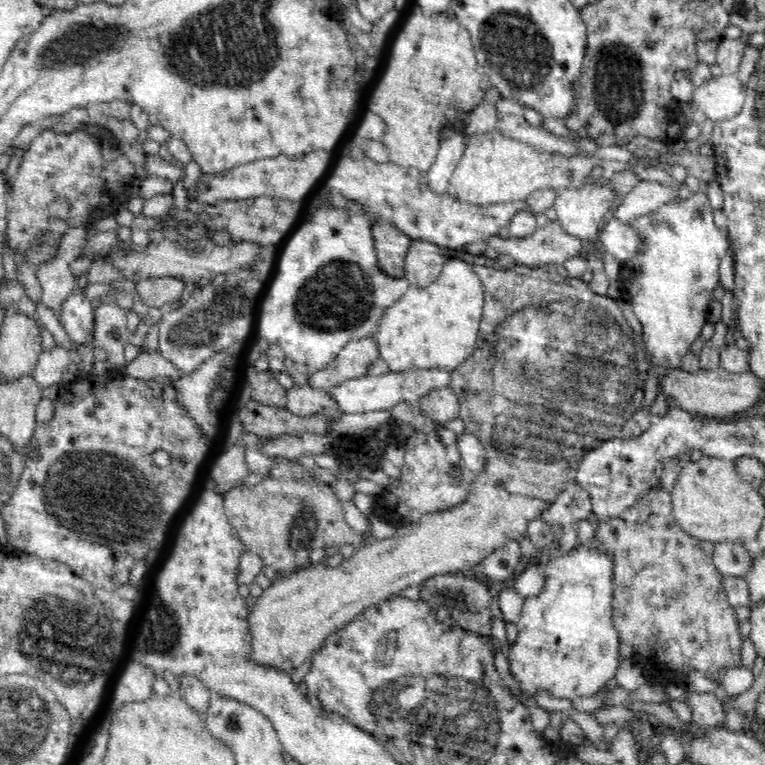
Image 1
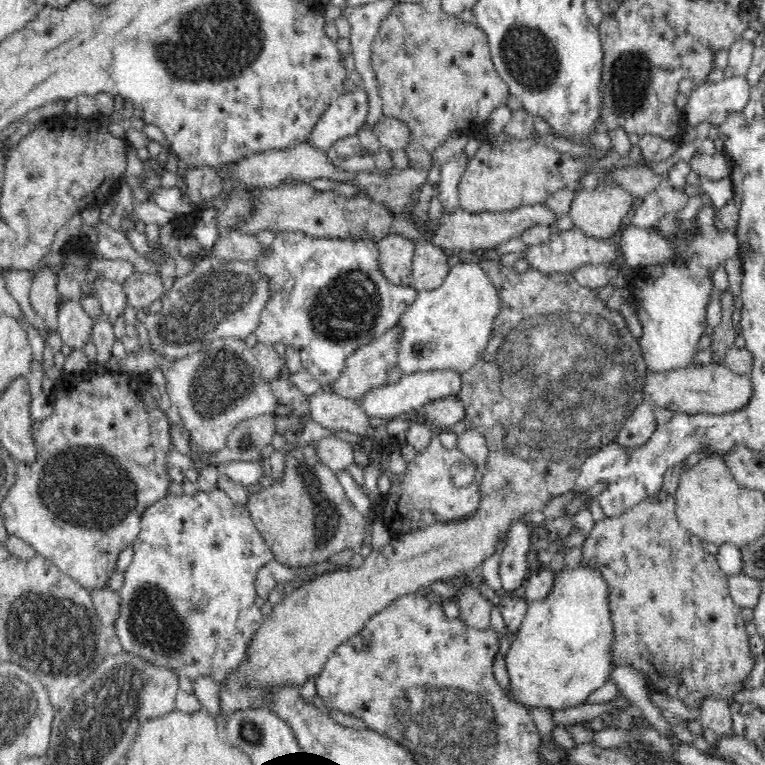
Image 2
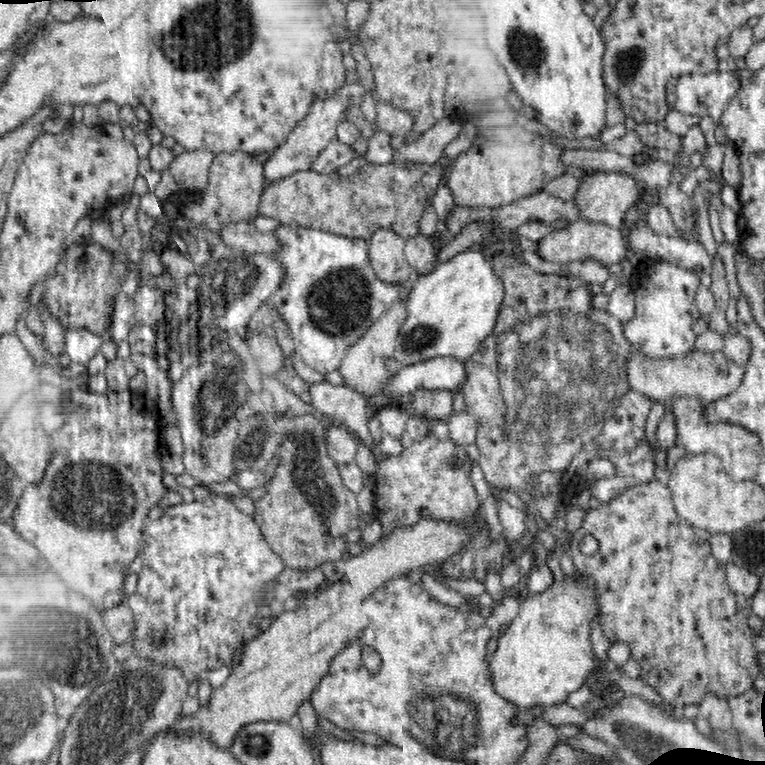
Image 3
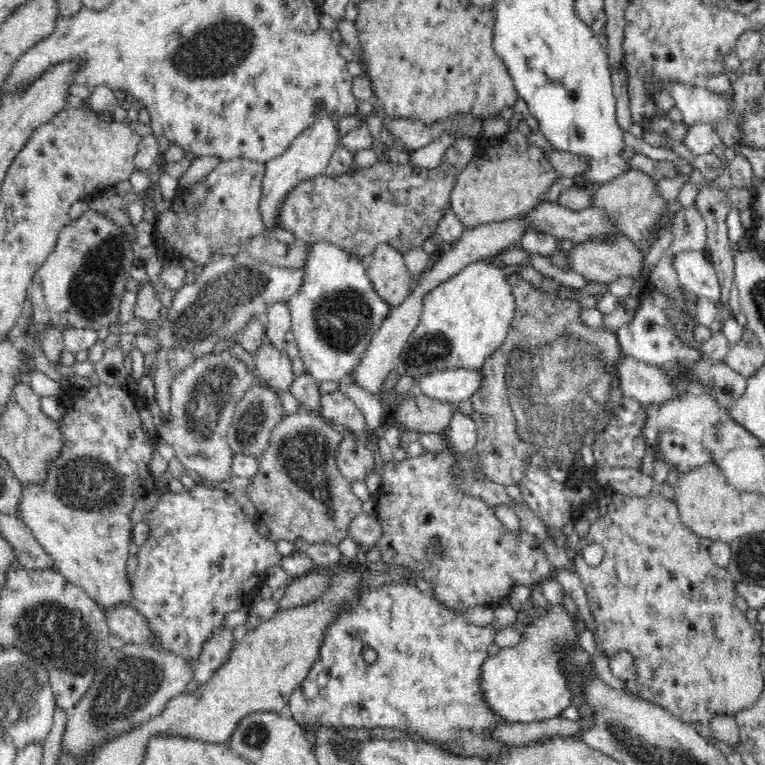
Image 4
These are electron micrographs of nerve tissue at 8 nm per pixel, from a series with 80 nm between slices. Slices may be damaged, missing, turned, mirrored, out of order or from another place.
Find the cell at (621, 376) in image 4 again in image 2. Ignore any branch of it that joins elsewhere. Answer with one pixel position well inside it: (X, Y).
(713, 389)

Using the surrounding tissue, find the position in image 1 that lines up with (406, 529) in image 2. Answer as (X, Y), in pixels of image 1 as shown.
(394, 523)

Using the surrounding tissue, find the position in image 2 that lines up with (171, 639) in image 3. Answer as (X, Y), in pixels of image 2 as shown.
(167, 629)

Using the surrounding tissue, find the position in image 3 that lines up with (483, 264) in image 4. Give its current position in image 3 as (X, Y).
(479, 254)

